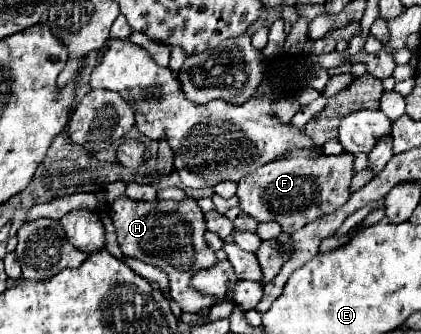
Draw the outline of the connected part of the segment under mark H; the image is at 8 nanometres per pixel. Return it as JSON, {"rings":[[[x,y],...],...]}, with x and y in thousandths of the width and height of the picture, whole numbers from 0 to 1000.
{"rings":[[[292,584],[268,608],[264,656],[278,686],[278,722],[292,757],[392,811],[406,841],[406,889],[435,931],[473,937],[477,925],[511,913],[506,889],[482,883],[454,853],[458,817],[515,793],[511,751],[496,746],[482,716],[487,662],[458,590],[439,590],[435,602],[316,602]]]}

